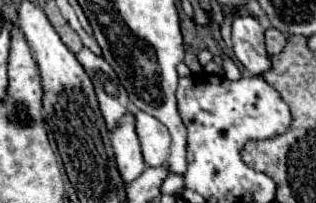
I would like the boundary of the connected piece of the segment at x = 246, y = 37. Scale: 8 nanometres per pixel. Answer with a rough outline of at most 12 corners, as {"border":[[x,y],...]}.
{"border":[[233,22],[233,54],[255,76],[271,70],[265,28]]}

